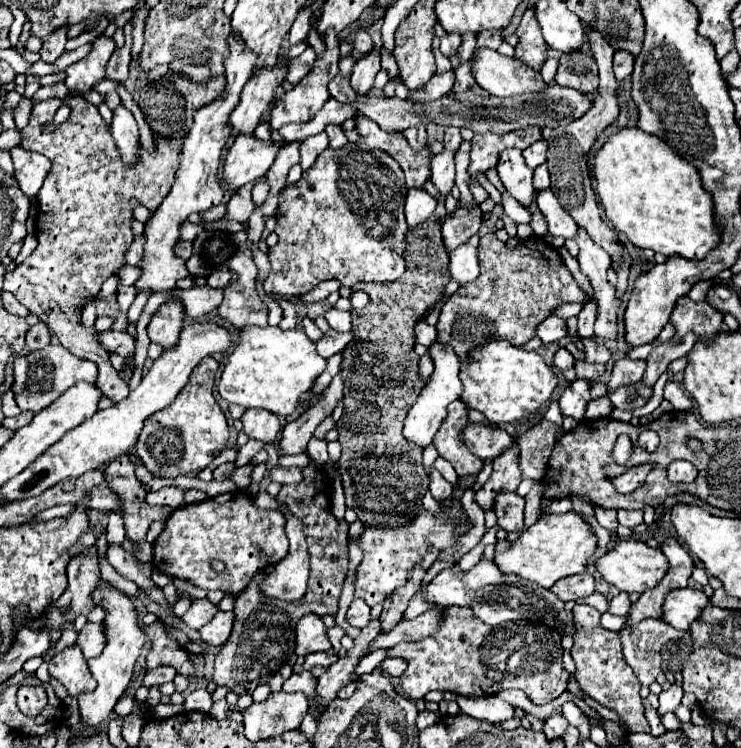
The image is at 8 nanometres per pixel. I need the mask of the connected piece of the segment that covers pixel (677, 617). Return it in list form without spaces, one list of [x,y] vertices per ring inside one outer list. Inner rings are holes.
[[[675,589],[665,597],[663,619],[675,629],[689,629],[689,625],[699,619],[701,611],[709,605],[709,597],[701,589]]]

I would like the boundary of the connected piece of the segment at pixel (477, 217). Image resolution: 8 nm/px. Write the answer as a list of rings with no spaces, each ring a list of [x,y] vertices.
[[[459,205],[459,209],[451,217],[447,217],[441,227],[447,253],[453,253],[457,247],[461,247],[465,241],[469,241],[469,237],[477,233],[479,225],[481,225],[481,209],[475,207],[475,209],[467,211]]]

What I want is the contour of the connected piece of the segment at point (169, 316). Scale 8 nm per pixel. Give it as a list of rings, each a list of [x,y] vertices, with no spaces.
[[[167,301],[159,307],[159,311],[149,321],[149,339],[159,343],[163,349],[173,349],[179,341],[179,333],[183,329],[183,305],[181,301]]]

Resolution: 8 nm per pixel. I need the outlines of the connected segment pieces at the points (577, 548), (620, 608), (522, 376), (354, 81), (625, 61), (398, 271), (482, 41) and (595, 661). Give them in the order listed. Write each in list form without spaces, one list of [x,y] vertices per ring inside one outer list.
[[[569,511],[565,515],[545,515],[535,525],[525,529],[515,543],[497,541],[495,565],[503,573],[515,573],[521,579],[533,581],[545,589],[549,589],[555,581],[585,573],[589,557],[593,557],[597,549],[597,537],[591,531],[589,523],[577,513]]]
[[[619,593],[617,597],[613,597],[609,601],[609,613],[617,615],[617,617],[625,617],[629,613],[629,607],[631,607],[631,601],[629,601],[627,593]]]
[[[491,341],[473,351],[473,363],[461,365],[463,393],[461,399],[471,409],[481,411],[489,421],[513,423],[539,411],[553,395],[559,379],[555,371],[537,353],[527,353],[509,341]]]
[[[373,49],[373,53],[361,57],[355,67],[353,67],[353,75],[351,75],[351,87],[357,95],[367,95],[369,89],[373,87],[375,75],[379,73],[381,65],[379,65],[379,51]]]
[[[615,51],[613,69],[615,69],[617,81],[623,81],[625,77],[629,77],[633,71],[633,55],[629,51]]]
[[[347,143],[337,151],[321,151],[315,165],[309,171],[303,171],[295,185],[281,191],[275,229],[279,243],[269,249],[271,275],[265,281],[265,291],[269,295],[299,297],[327,279],[337,279],[345,287],[353,287],[359,281],[397,281],[405,273],[403,251],[407,245],[405,233],[409,229],[403,215],[405,197],[407,187],[401,167],[387,153],[357,143]]]
[[[485,31],[485,33],[479,33],[479,35],[477,35],[477,49],[481,49],[481,47],[489,47],[489,49],[497,51],[497,47],[499,47],[501,43],[503,43],[501,33]]]
[[[577,603],[573,609],[573,627],[575,627],[573,639],[575,639],[575,643],[573,643],[571,655],[577,665],[577,673],[575,673],[577,681],[589,697],[599,701],[607,709],[617,711],[629,731],[649,731],[649,723],[643,715],[643,703],[639,697],[641,685],[639,685],[633,669],[627,665],[627,661],[623,657],[623,643],[619,639],[619,633],[603,629],[599,625],[599,617],[601,617],[601,613],[589,605]]]

